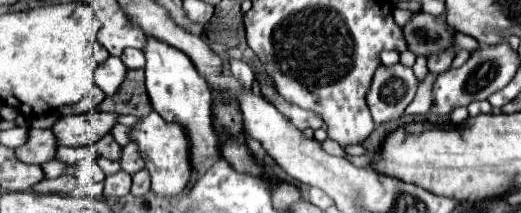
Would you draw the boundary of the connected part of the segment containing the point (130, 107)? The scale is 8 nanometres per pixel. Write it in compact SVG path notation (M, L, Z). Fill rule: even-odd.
M128 70L118 92L112 98L106 98L102 104L108 106L110 112L118 114L144 116L144 112L152 112L144 88L144 70Z

